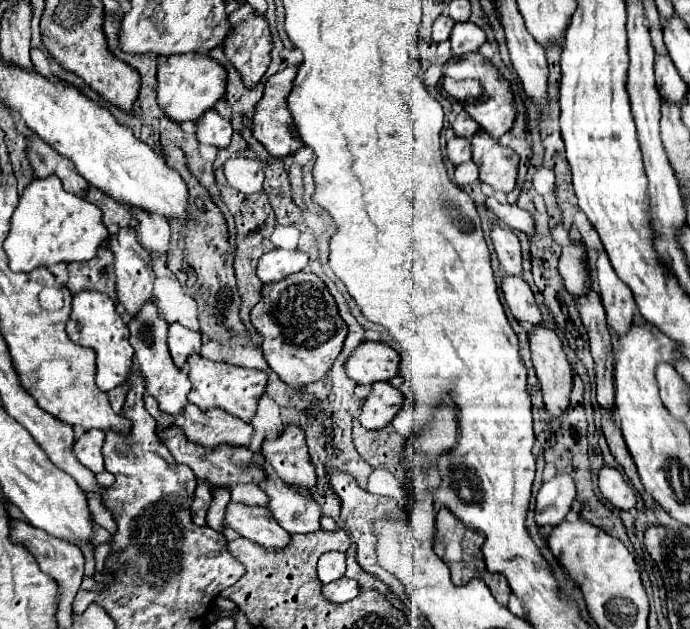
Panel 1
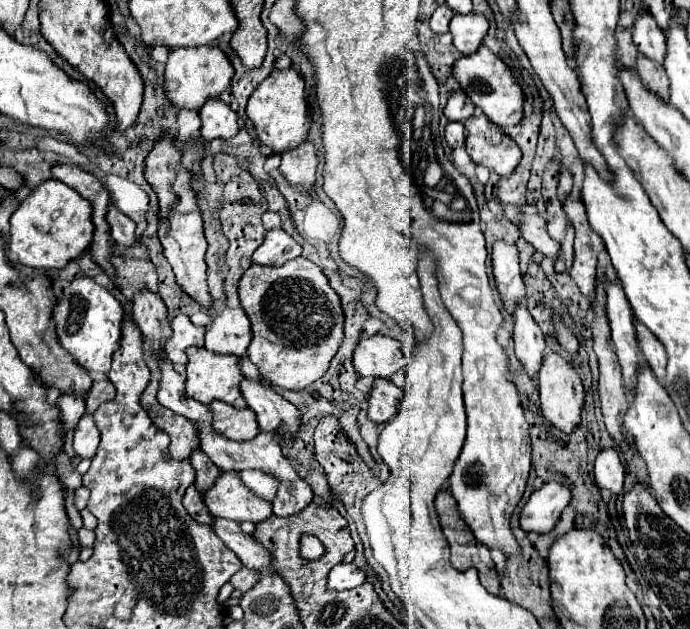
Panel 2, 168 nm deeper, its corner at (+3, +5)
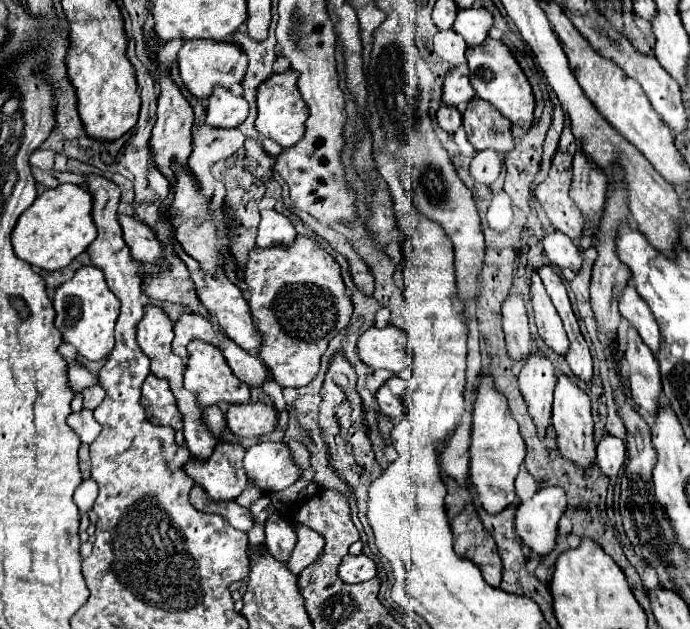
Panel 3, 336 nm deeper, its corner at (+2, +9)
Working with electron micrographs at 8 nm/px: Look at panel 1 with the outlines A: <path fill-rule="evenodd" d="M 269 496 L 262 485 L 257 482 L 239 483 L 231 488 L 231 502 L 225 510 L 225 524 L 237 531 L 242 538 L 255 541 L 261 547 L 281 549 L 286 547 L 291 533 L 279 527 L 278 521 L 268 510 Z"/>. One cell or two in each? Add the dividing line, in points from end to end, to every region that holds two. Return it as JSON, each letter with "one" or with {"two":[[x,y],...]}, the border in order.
{"A":{"two":[[231,500],[233,499],[236,502],[248,505],[266,506]]}}

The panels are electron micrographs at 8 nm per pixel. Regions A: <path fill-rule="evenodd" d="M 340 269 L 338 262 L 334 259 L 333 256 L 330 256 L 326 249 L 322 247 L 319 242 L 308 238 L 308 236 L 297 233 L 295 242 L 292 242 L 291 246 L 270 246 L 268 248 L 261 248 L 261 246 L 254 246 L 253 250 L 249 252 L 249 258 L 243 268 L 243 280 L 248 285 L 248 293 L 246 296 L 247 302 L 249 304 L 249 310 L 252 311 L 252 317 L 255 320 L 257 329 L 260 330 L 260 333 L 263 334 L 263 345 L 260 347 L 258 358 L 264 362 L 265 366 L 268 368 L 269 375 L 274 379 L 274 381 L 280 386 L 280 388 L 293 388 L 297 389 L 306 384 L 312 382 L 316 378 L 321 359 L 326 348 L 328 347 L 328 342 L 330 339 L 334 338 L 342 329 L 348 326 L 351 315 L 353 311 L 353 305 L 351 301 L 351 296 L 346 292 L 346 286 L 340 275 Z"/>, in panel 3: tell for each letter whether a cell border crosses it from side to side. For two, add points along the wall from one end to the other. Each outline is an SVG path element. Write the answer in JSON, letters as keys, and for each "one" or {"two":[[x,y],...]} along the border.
{"A":"one"}

